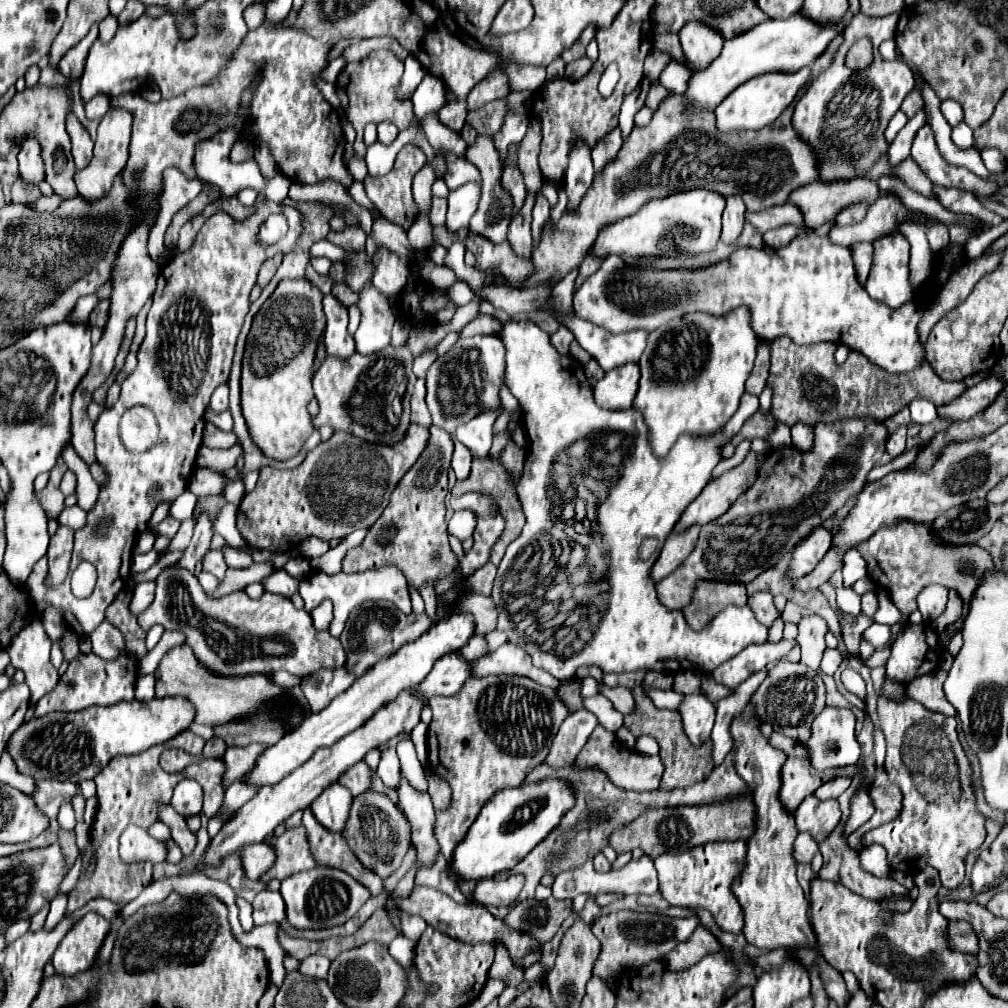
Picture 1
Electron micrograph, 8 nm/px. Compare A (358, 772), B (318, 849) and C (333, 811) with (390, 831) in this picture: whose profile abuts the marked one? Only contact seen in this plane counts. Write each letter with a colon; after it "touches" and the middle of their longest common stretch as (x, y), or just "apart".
A: touches (363, 792)
B: touches (358, 858)
C: touches (348, 814)

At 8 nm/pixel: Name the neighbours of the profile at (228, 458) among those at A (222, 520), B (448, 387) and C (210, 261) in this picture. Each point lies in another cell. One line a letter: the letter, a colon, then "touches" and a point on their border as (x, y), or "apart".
A: apart
B: apart
C: touches (196, 455)

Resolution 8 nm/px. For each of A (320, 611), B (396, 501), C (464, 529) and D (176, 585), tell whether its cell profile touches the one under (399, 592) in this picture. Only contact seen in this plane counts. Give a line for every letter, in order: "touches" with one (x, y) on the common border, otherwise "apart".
A: touches (332, 611)
B: touches (381, 568)
C: apart
D: touches (332, 635)

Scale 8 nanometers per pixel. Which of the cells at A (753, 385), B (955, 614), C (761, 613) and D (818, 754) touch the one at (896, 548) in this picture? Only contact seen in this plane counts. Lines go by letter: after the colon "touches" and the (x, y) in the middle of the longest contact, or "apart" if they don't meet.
A: apart
B: touches (963, 606)
C: apart
D: apart

